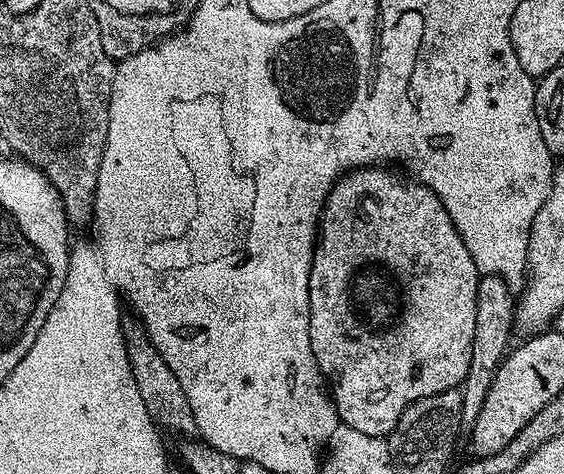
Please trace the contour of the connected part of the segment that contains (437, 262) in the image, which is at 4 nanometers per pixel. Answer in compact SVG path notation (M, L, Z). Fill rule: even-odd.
M367 167L352 169L339 177L326 196L326 206L322 208L320 236L314 246L314 258L310 268L310 318L308 335L312 339L312 355L320 367L323 378L332 386L334 410L341 424L356 427L363 435L389 438L396 427L400 415L416 399L436 395L440 391L457 389L468 375L468 363L472 363L472 335L476 335L476 291L480 274L474 255L464 247L464 239L456 231L444 203L428 186L417 180L401 181L390 167Z

